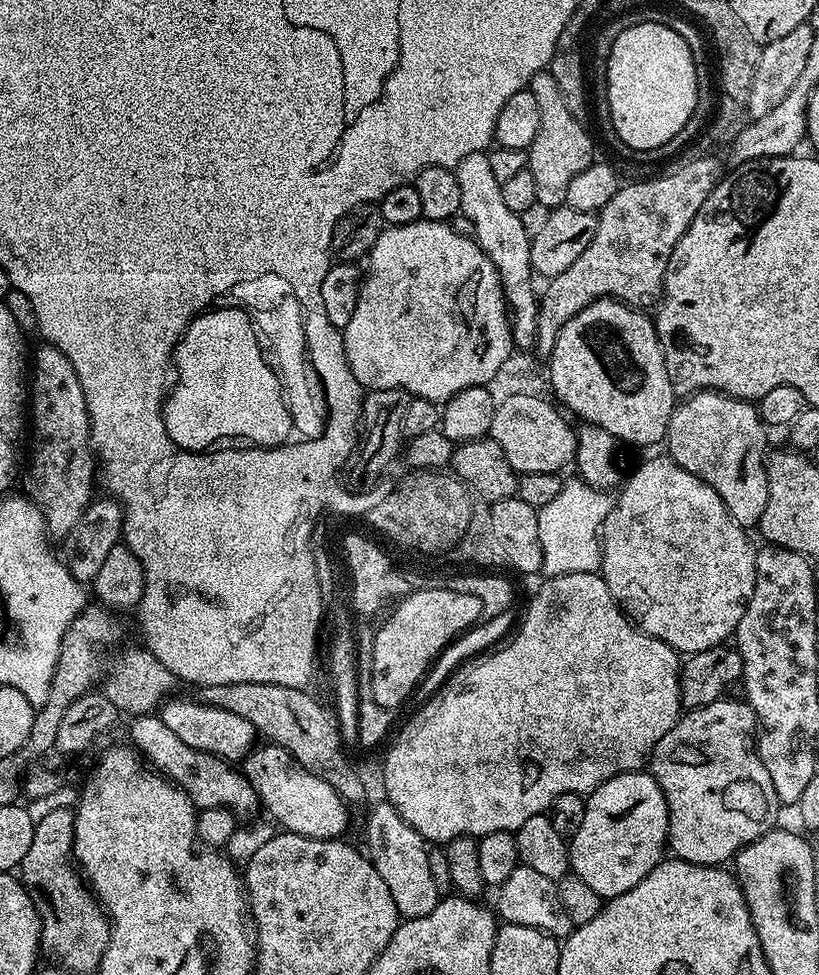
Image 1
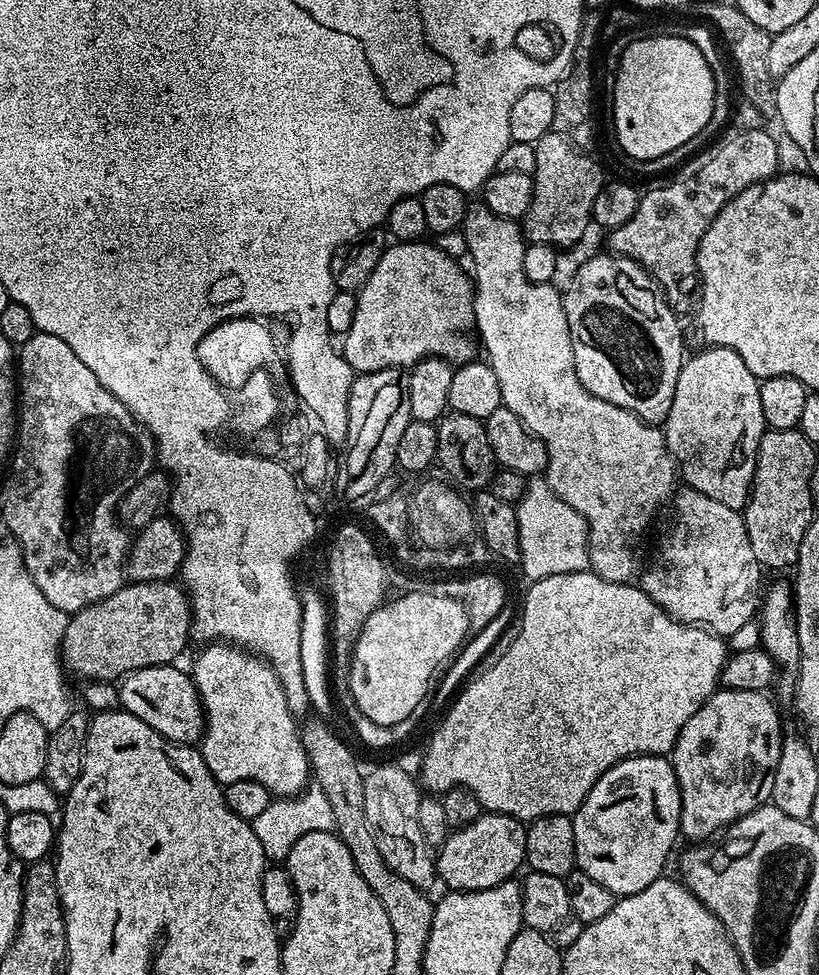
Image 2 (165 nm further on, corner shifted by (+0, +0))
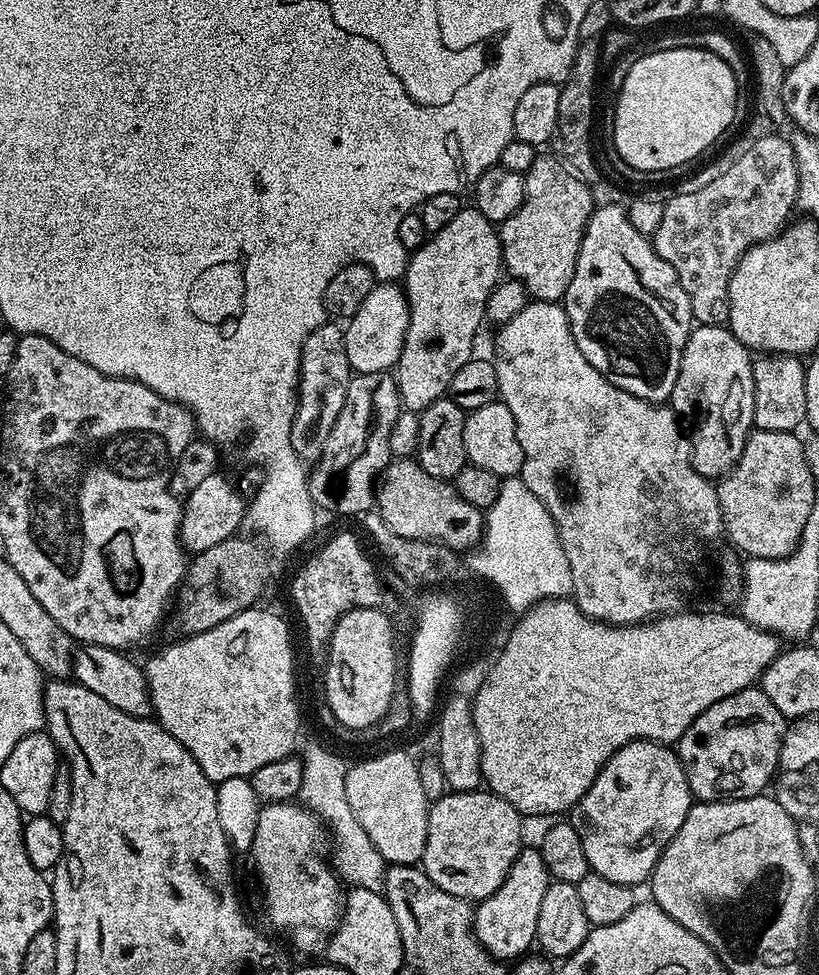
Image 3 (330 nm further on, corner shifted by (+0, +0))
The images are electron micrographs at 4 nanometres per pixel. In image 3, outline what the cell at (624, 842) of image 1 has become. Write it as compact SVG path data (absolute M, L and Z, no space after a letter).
M632 740L626 746L618 749L606 762L606 766L594 778L590 790L586 790L583 798L576 803L575 808L571 809L570 823L576 827L576 833L582 838L582 850L586 850L586 862L591 871L602 874L602 878L610 878L610 882L637 886L636 884L642 883L643 880L645 883L651 877L658 858L664 853L664 847L674 838L674 834L678 834L682 822L686 822L686 814L691 810L693 803L694 797L690 786L686 782L686 774L684 773L684 767L680 764L679 755L666 744L655 744L653 740Z

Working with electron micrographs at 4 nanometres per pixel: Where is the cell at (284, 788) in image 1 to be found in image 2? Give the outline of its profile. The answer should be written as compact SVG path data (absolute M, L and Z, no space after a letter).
M212 642L201 648L204 649L197 654L190 675L204 708L204 734L198 747L210 774L221 786L253 780L262 782L273 797L296 797L310 784L308 756L300 741L297 717L288 708L286 694L274 670L266 660L234 644Z

